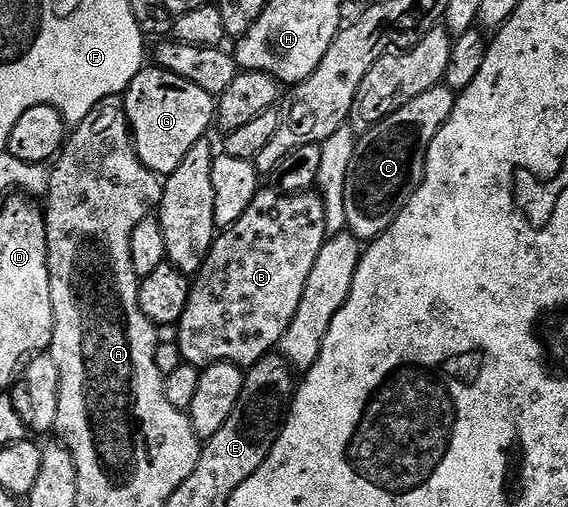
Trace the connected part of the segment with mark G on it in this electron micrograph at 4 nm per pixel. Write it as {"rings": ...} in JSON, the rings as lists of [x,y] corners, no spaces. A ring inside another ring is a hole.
{"rings":[[[154,65],[133,77],[123,95],[123,104],[141,165],[160,177],[174,173],[177,165],[185,161],[185,153],[205,138],[217,119],[216,96],[205,93],[205,89],[193,85],[193,81],[185,81],[185,77],[177,77],[177,73],[163,71]]]}

